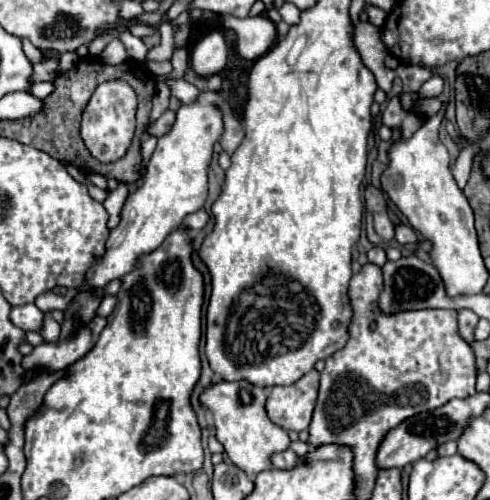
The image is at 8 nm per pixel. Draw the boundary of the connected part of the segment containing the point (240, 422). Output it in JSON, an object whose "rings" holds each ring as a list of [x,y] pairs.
{"rings":[[[220,381],[216,385],[210,385],[202,395],[200,401],[204,407],[214,411],[216,421],[216,437],[224,447],[224,453],[230,457],[230,461],[240,467],[248,477],[254,477],[260,471],[272,469],[272,455],[282,453],[290,447],[290,439],[286,431],[278,425],[274,425],[264,409],[266,403],[266,389],[254,387],[252,383],[238,381],[238,383],[226,383]]]}

